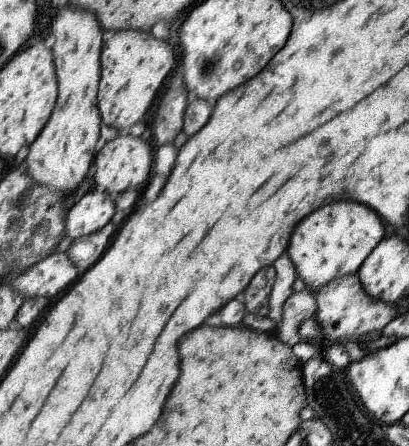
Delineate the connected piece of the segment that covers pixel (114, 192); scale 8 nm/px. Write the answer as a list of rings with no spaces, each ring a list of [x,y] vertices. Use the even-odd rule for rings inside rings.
[[[120,134],[116,140],[102,146],[102,150],[97,153],[96,160],[93,162],[96,166],[94,178],[96,179],[97,190],[105,191],[113,198],[118,198],[130,188],[140,188],[142,190],[142,184],[150,176],[152,160],[154,160],[154,154],[152,154],[150,144],[146,144],[142,138]]]

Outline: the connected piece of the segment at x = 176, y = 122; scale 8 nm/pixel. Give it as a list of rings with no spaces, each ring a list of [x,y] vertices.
[[[182,64],[174,72],[170,80],[170,88],[164,95],[164,100],[158,106],[156,118],[154,118],[154,138],[158,147],[168,142],[175,142],[178,132],[183,130],[182,118],[188,107],[191,95],[189,94],[184,76],[182,76]]]

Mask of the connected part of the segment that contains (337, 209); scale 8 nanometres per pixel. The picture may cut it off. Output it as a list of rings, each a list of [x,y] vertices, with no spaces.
[[[346,200],[346,202],[334,202],[330,206],[322,206],[322,210],[316,210],[314,214],[310,214],[310,218],[306,218],[306,222],[302,222],[302,226],[298,226],[298,230],[294,230],[294,242],[290,242],[290,250],[286,250],[297,277],[306,284],[306,288],[318,292],[338,278],[356,275],[380,244],[380,240],[384,238],[382,222],[374,210],[370,210],[358,202]]]

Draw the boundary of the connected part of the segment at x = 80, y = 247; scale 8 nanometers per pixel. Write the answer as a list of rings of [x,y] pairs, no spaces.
[[[114,222],[109,223],[110,226],[106,226],[106,230],[100,230],[98,234],[90,234],[90,238],[83,237],[74,239],[70,248],[66,250],[66,254],[72,260],[72,262],[78,262],[78,270],[82,270],[82,274],[94,266],[98,262],[98,258],[106,252],[106,248],[110,246],[114,234],[116,234],[116,224]]]

